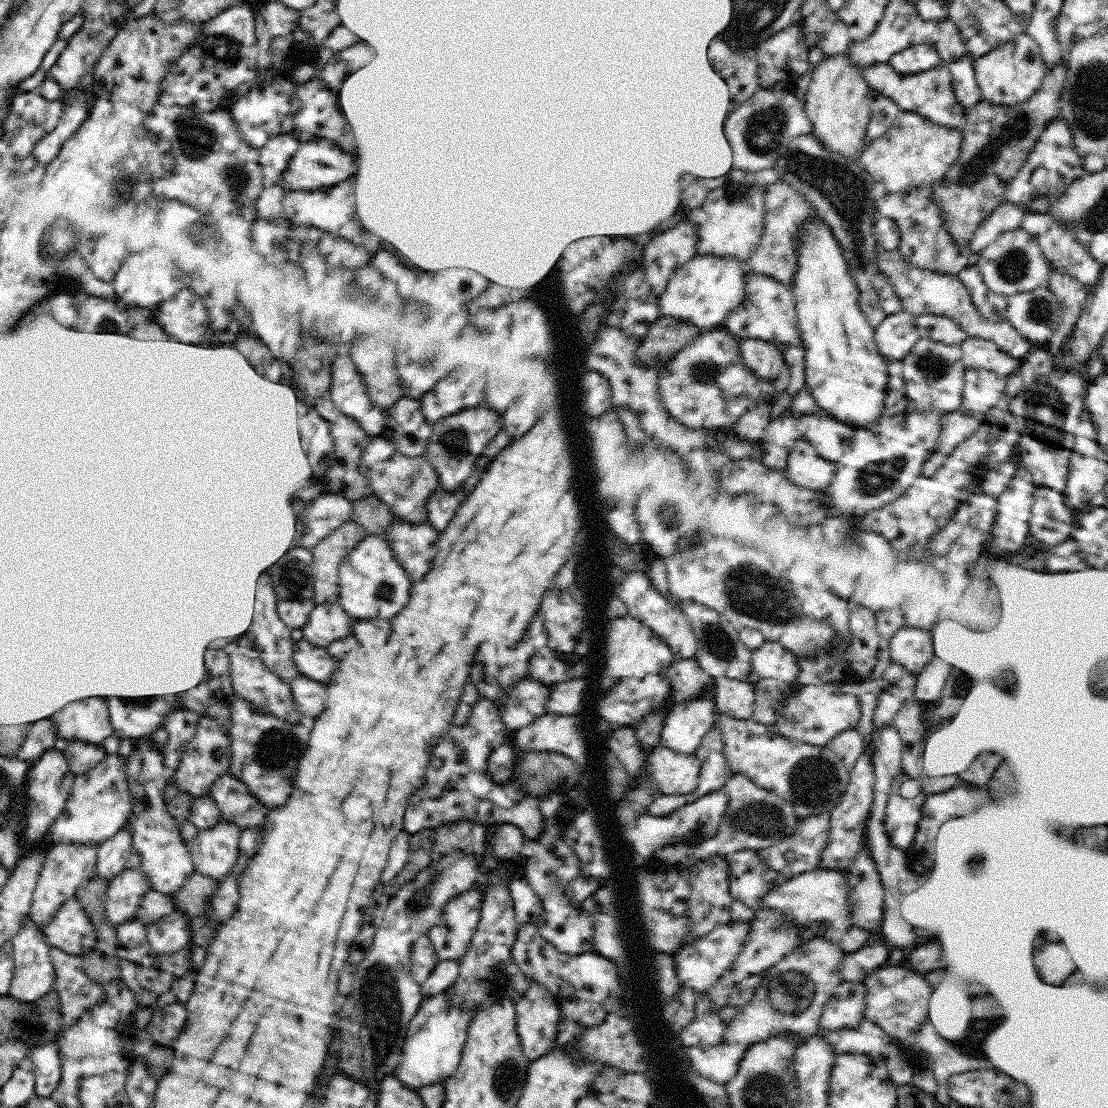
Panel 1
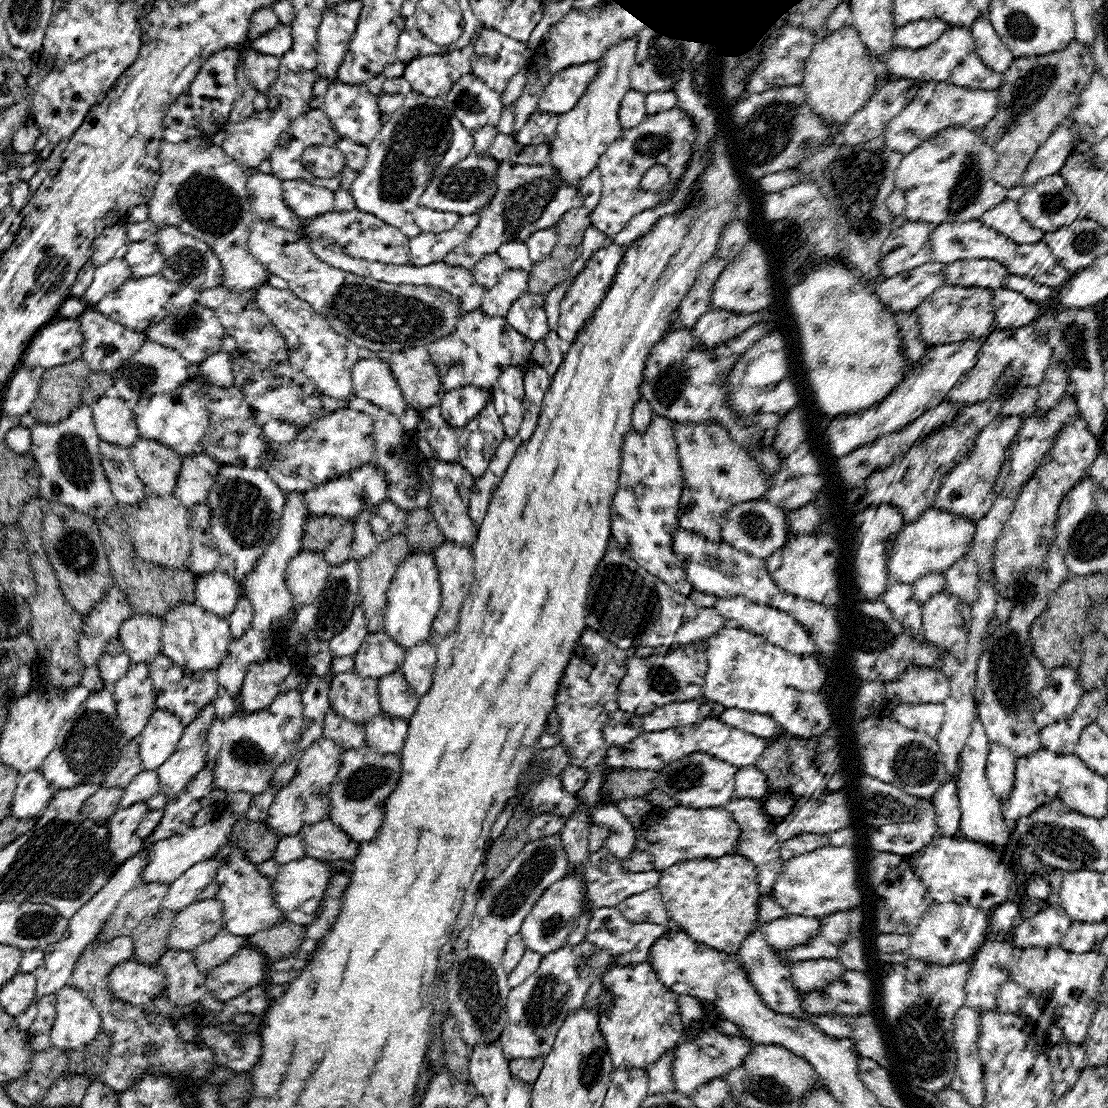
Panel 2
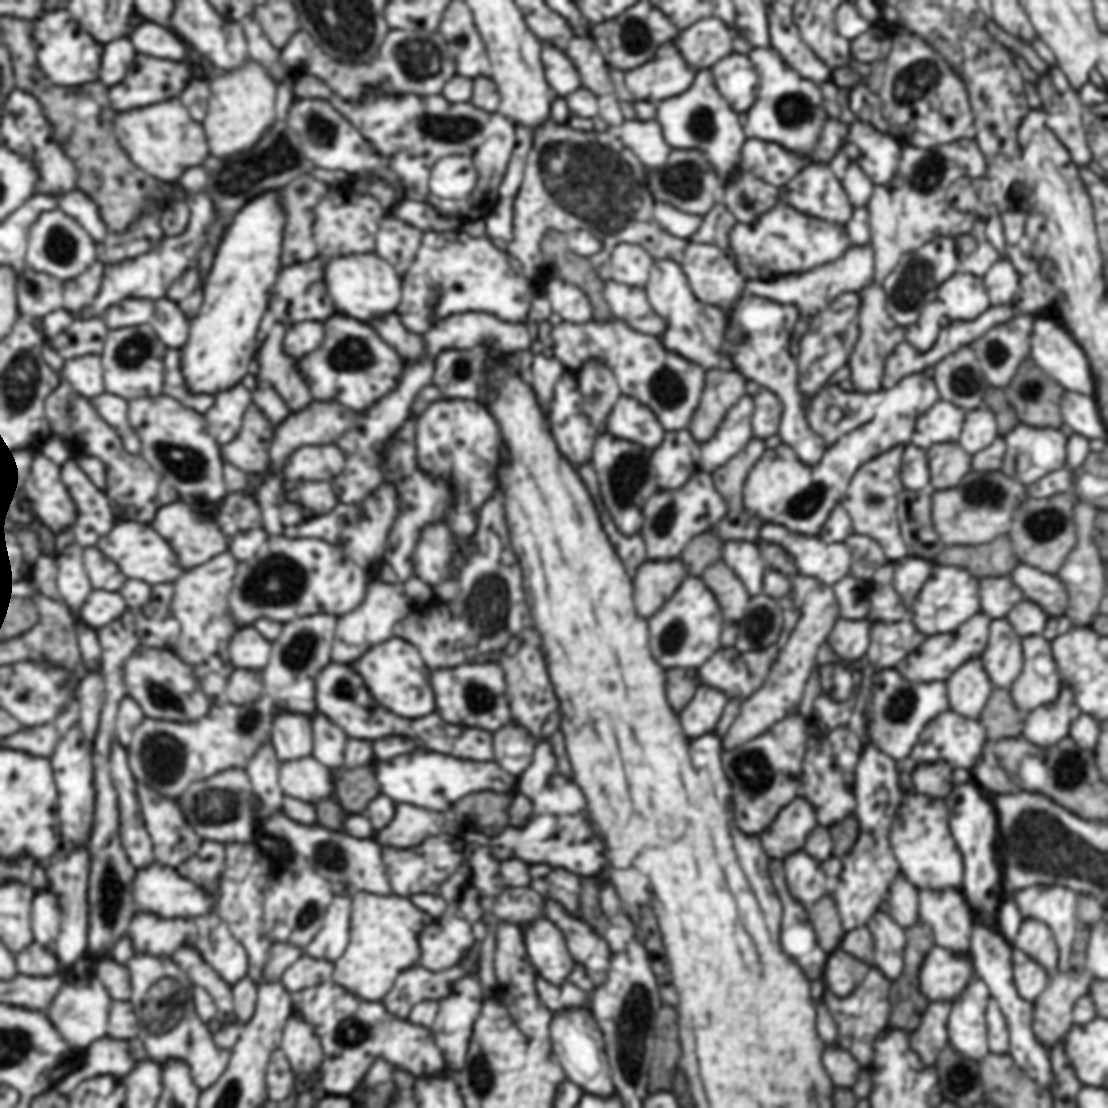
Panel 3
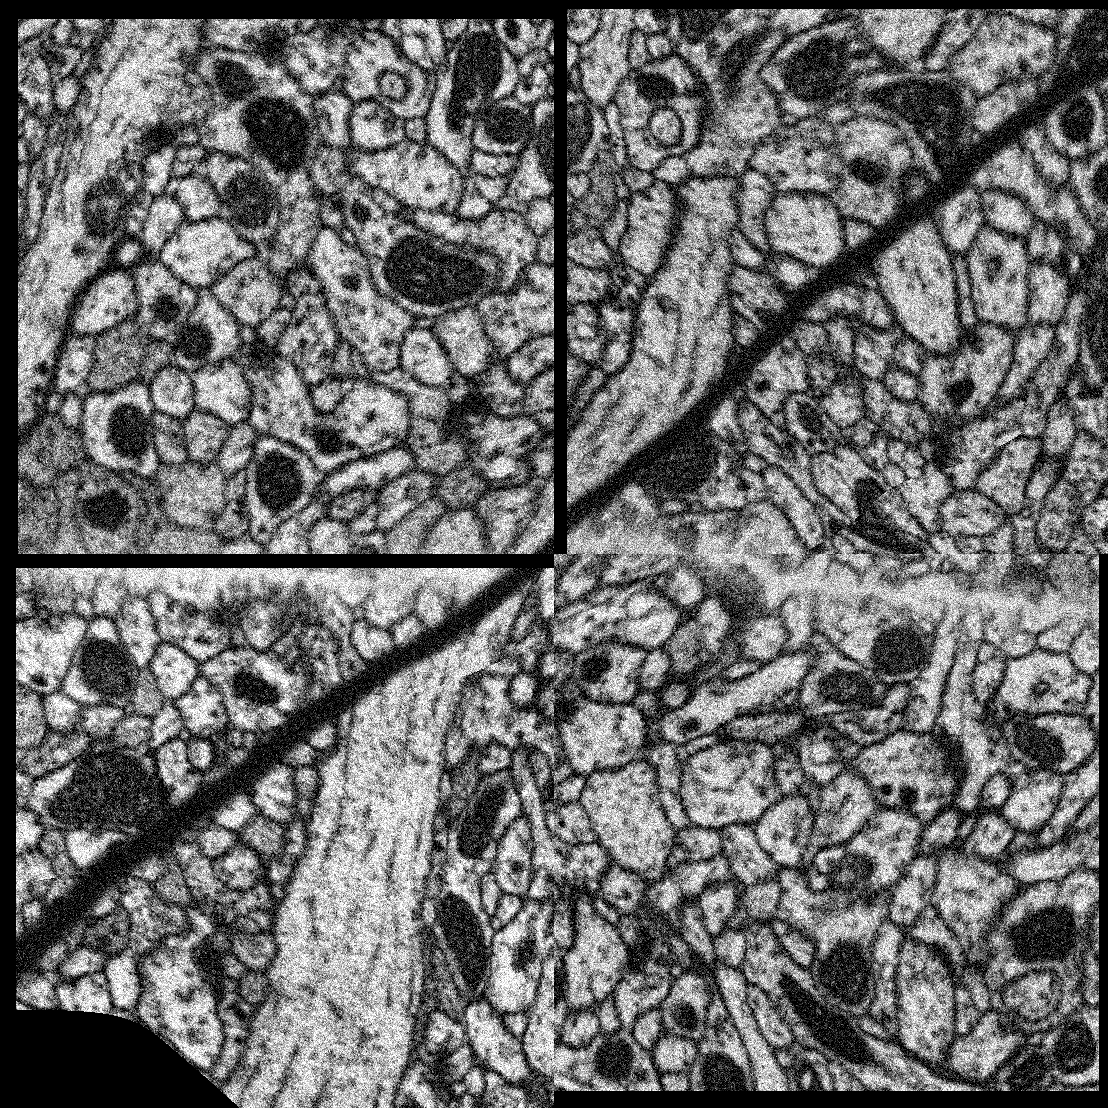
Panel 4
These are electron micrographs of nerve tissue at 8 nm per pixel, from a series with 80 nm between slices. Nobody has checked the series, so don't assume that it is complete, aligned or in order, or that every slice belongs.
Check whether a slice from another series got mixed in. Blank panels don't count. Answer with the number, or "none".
none

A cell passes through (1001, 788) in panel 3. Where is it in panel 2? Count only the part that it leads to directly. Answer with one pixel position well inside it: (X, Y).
(141, 788)

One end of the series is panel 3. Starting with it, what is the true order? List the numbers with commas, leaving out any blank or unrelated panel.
3, 1, 4, 2

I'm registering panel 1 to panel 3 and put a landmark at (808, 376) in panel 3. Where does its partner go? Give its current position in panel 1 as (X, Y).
(283, 333)

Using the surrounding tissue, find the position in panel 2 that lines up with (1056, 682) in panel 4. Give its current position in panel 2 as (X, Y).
(1075, 785)

